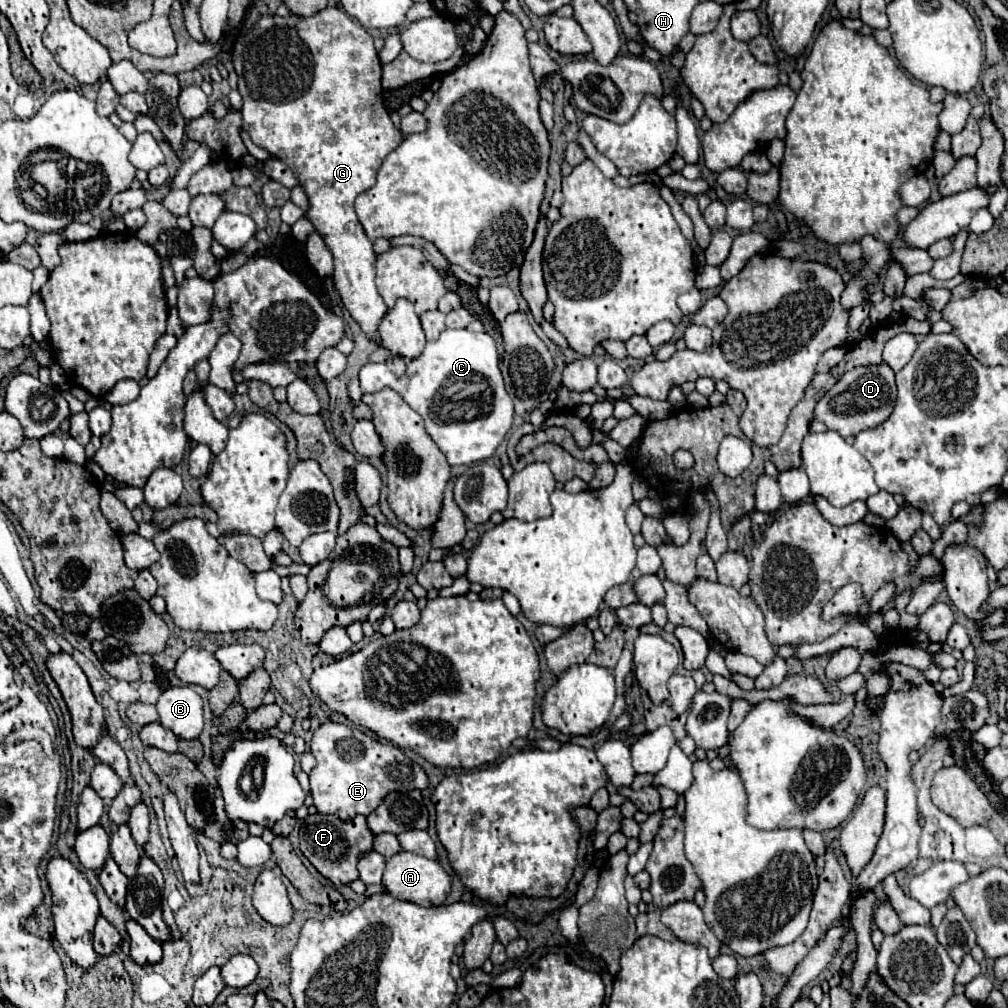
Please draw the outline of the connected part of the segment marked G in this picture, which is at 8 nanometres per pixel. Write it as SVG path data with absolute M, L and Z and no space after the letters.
M334 5L310 17L264 15L236 41L232 63L238 73L238 91L244 101L242 129L258 147L282 159L296 175L310 203L306 217L334 257L334 283L344 307L366 335L380 341L378 323L388 307L374 285L376 253L354 213L354 201L360 193L374 187L382 161L402 143L402 133L390 121L382 101L382 65L372 35Z

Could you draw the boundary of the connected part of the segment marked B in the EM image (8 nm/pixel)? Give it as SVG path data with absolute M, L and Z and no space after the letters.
M188 685L162 691L156 711L160 725L170 729L178 739L196 739L202 731L202 697Z

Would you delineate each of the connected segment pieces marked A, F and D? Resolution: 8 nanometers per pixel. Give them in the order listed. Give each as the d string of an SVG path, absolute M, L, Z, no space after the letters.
M400 851L400 853L392 855L390 859L386 859L382 885L386 887L386 891L392 897L396 897L400 901L416 903L420 907L442 905L450 893L450 877L440 867L440 863L426 859L426 857L420 857L420 855L414 855L414 853L408 853L408 851Z
M316 813L316 815L308 815L300 823L300 851L318 869L318 873L322 873L334 885L344 885L358 879L358 871L356 871L358 855L362 851L372 849L372 839L374 835L366 827L366 817L362 815L356 815L350 823L342 823L334 815Z
M866 365L854 367L842 375L842 379L818 401L814 409L814 419L822 421L828 429L840 433L842 437L858 435L864 429L878 427L884 423L896 403L896 385L894 385L894 371L886 365Z

